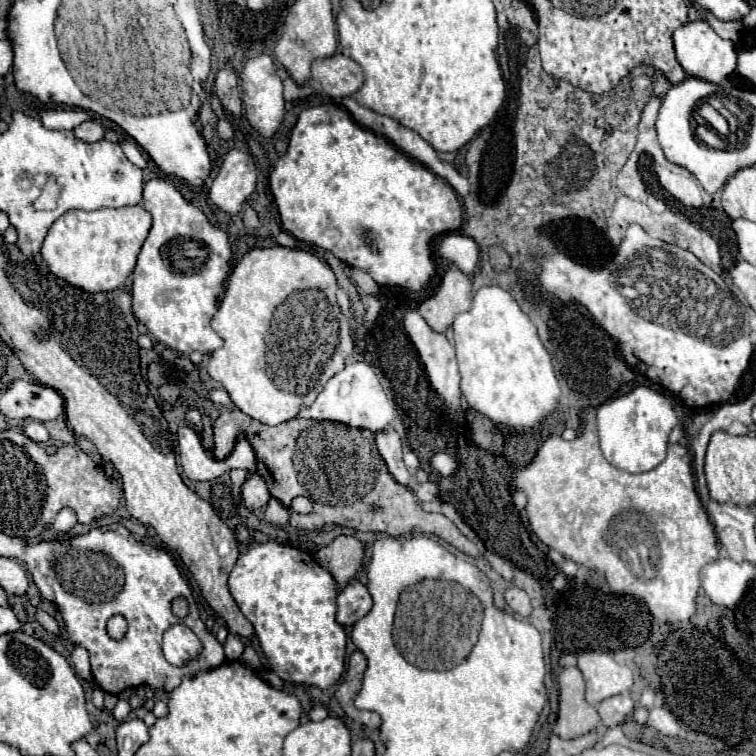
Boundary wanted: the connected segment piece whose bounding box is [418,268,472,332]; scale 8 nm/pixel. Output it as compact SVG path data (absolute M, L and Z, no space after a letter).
M450 268L436 294L426 298L420 304L422 318L434 328L436 332L444 332L452 326L452 320L458 312L464 312L472 304L472 276L460 272L458 268Z

